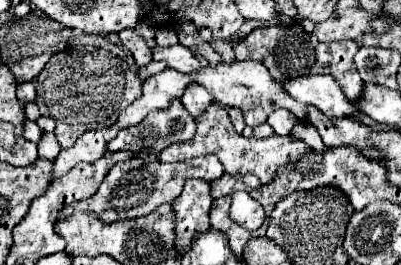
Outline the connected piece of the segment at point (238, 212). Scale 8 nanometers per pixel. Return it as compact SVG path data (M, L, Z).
M236 191L232 195L230 217L246 229L258 229L264 221L264 209L246 191Z

